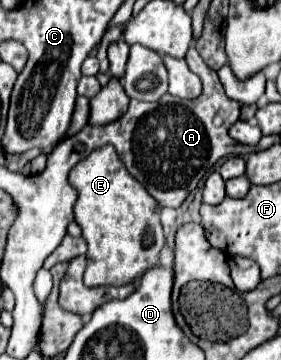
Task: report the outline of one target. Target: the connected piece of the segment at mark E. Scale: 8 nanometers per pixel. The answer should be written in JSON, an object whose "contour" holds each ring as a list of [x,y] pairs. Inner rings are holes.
{"contour":[[[101,146],[81,160],[69,172],[69,184],[79,194],[75,222],[87,242],[87,270],[83,276],[87,286],[123,286],[159,264],[159,252],[165,246],[159,222],[161,206],[125,170],[113,146]]]}

